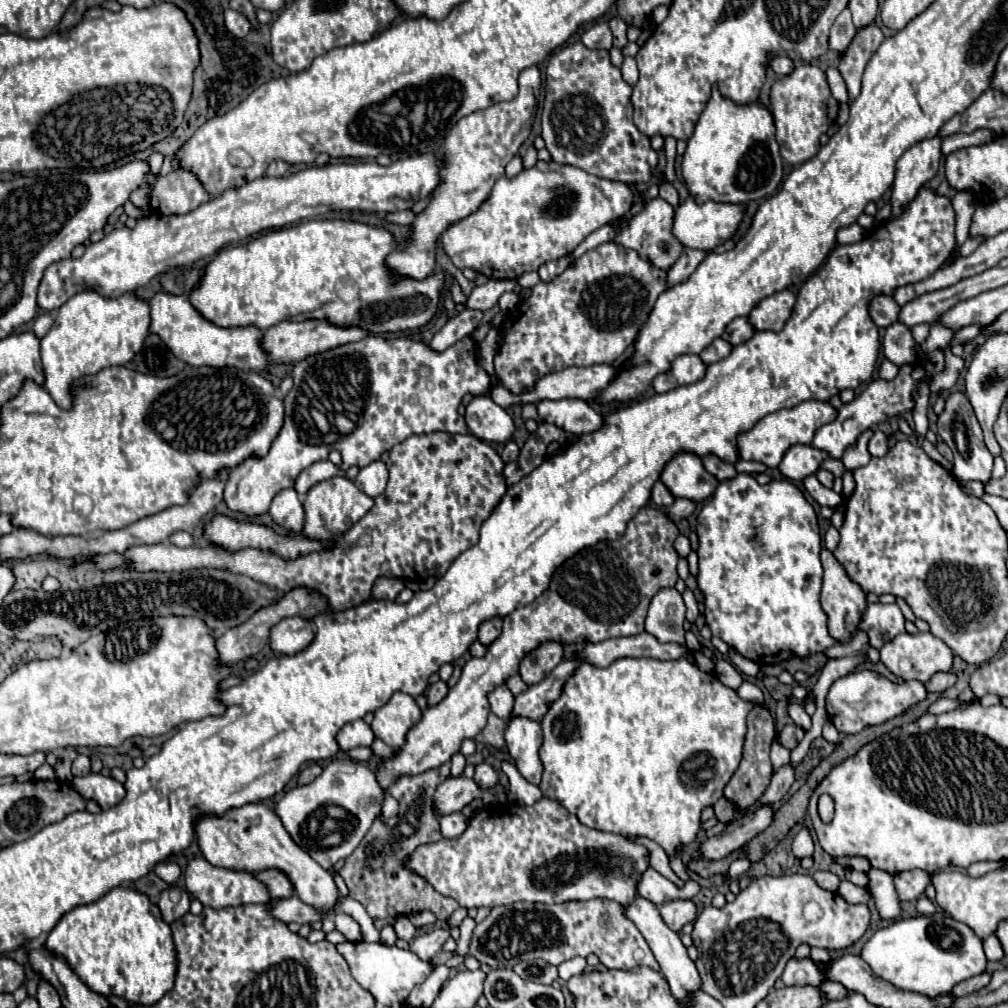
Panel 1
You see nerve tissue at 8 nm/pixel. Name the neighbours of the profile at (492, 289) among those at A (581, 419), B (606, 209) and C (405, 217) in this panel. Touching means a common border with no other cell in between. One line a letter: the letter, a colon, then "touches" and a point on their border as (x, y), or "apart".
A: apart
B: touches (503, 278)
C: apart

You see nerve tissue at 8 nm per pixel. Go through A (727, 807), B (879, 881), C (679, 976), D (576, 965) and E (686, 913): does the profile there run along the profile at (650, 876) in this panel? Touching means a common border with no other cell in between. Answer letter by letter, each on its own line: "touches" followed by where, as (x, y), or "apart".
A: apart
B: apart
C: touches (647, 899)
D: apart
E: touches (673, 899)

